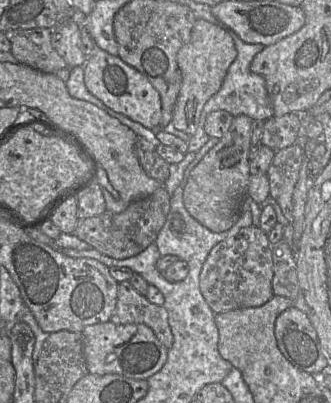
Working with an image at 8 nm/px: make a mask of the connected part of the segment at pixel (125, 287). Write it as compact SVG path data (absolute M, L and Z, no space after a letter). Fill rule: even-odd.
M118 283L115 310L110 318L114 324L144 324L168 349L173 344L173 334L164 306L155 305L139 294L129 283Z

